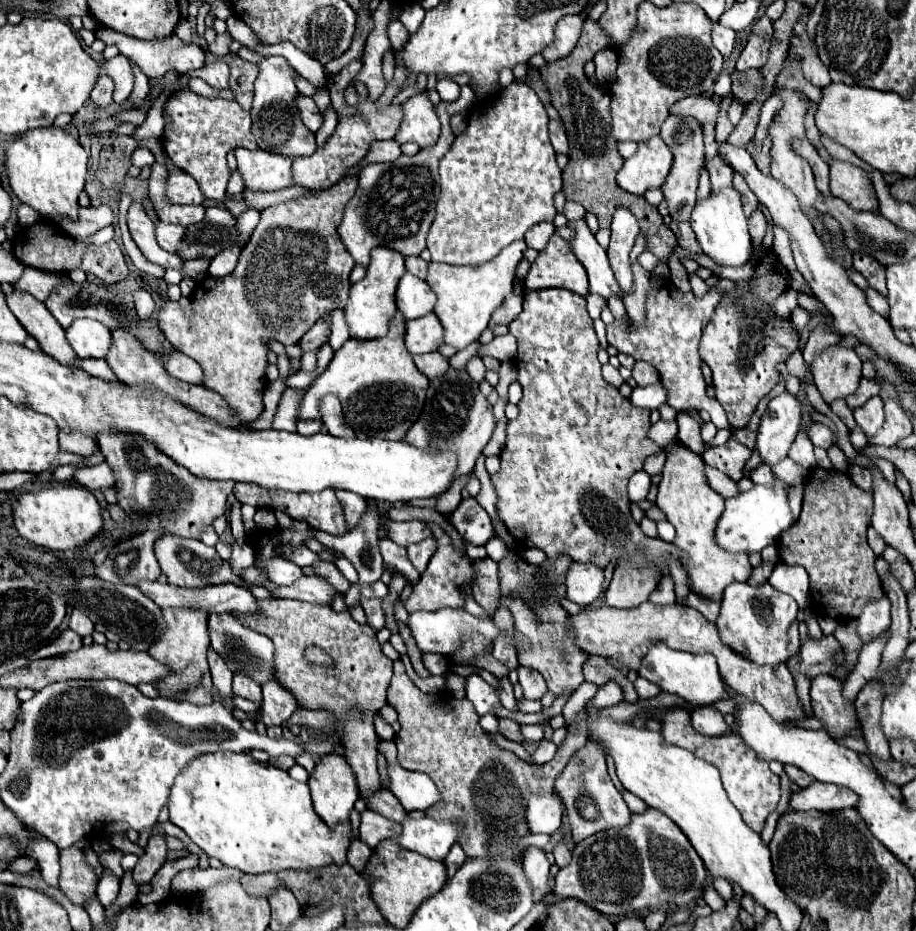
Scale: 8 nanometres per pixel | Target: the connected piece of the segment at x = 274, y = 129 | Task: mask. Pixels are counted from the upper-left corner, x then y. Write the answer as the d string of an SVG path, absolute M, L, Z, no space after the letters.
M265 57L257 63L259 75L255 81L255 97L251 107L253 119L253 135L261 149L271 153L281 153L287 157L299 155L313 155L317 149L315 135L301 123L301 113L297 111L297 85L295 77L299 75L283 57Z

